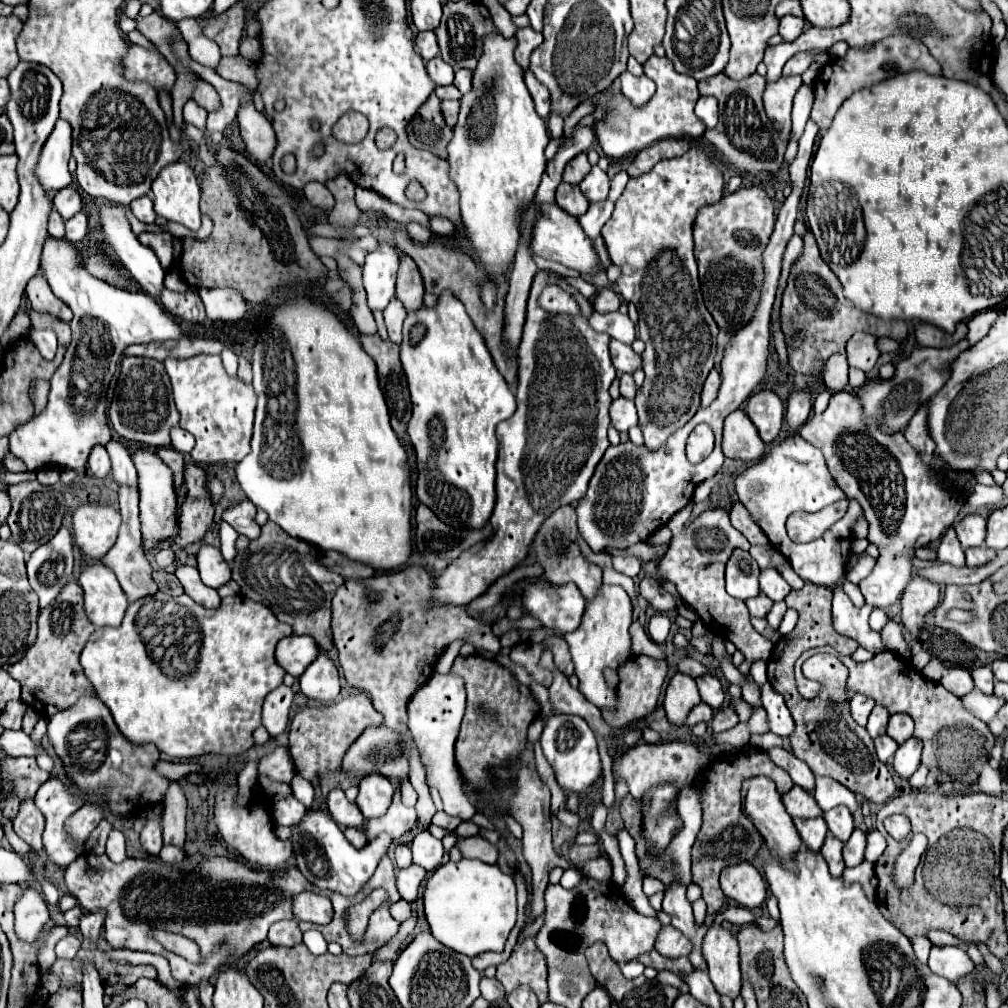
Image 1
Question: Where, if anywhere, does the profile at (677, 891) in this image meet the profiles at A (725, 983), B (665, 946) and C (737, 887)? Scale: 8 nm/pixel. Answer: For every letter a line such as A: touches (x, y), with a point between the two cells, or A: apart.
A: touches (701, 951)
B: touches (686, 937)
C: apart

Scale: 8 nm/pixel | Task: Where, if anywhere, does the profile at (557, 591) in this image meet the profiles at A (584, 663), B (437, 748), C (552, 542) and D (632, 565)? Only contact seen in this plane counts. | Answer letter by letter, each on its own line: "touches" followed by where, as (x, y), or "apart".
A: touches (580, 620)
B: apart
C: touches (564, 584)
D: apart

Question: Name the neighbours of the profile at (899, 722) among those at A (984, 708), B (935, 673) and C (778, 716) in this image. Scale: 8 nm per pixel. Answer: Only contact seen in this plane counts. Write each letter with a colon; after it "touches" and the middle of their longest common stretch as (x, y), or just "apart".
A: apart
B: apart
C: apart

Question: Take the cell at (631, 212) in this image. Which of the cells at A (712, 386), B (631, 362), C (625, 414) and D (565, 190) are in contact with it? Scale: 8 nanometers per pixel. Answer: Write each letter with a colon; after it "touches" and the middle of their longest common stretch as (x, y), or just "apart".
A: touches (703, 385)
B: touches (642, 361)
C: touches (636, 412)
D: apart

